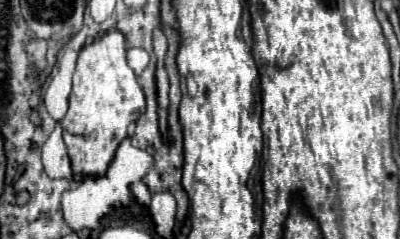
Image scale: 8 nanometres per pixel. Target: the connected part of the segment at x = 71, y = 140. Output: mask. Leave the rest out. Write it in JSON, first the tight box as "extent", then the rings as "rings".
{"extent":[59,30,145,176],"rings":[[[109,30],[97,36],[91,44],[85,44],[79,52],[77,68],[73,72],[73,90],[69,96],[69,110],[65,118],[59,122],[63,128],[63,140],[69,150],[71,168],[75,176],[99,176],[111,164],[117,146],[127,136],[127,126],[135,122],[145,112],[145,94],[137,82],[135,72],[127,64],[127,46],[125,36],[119,30]]]}

